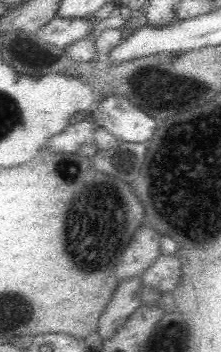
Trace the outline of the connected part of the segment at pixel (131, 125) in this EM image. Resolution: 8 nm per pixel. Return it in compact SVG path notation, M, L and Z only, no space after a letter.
M113 95L102 98L102 101L89 116L97 127L102 127L118 141L144 143L154 137L156 123L150 117L135 107L129 98L123 95Z

